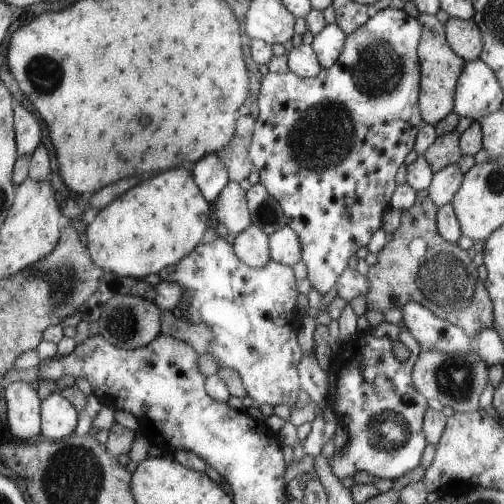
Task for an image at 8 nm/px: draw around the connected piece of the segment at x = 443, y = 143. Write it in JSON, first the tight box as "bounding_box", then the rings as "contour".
{"bounding_box":[422,130,463,172],"contour":[[[456,130],[437,136],[436,142],[422,154],[434,172],[457,164],[463,155],[459,145],[460,133]]]}

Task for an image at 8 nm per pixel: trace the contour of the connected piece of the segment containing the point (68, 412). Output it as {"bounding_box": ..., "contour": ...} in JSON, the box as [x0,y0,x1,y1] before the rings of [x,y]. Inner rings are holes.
{"bounding_box":[41,393,79,441],"contour":[[[52,393],[41,402],[41,435],[55,441],[72,435],[78,426],[79,412],[68,398]]]}

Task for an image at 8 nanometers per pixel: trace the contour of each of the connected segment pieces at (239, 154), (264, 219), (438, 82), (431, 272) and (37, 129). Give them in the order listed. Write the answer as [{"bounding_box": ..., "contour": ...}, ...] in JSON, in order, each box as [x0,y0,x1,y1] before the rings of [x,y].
[{"bounding_box":[216,115,255,183],"contour":[[[251,115],[242,116],[238,119],[236,137],[230,140],[226,147],[216,151],[218,158],[224,163],[228,171],[229,179],[239,183],[248,178],[254,170],[250,155],[249,146],[254,132],[255,120]]]},{"bounding_box":[248,183,287,236],"contour":[[[256,183],[248,190],[252,225],[261,228],[268,236],[282,230],[287,225],[287,218],[280,204],[266,190],[262,183]]]},{"bounding_box":[417,14,464,126],"contour":[[[419,14],[421,38],[417,46],[420,69],[420,96],[418,96],[418,108],[424,124],[435,126],[443,118],[446,118],[454,108],[454,88],[458,82],[464,60],[450,50],[448,37],[445,35],[445,24],[442,24],[436,15]]]},{"bounding_box":[366,197,494,340],"contour":[[[428,197],[416,200],[412,208],[402,211],[399,228],[392,233],[392,240],[378,252],[377,264],[370,266],[366,274],[366,306],[384,314],[391,309],[402,312],[406,304],[417,302],[462,328],[473,340],[480,330],[494,324],[492,300],[486,292],[485,282],[480,280],[473,258],[457,243],[440,236],[436,228],[436,212],[438,207]]]},{"bounding_box":[14,102,42,158],"contour":[[[16,102],[14,108],[17,110],[17,124],[14,128],[17,132],[18,156],[30,158],[42,140],[42,126],[40,126],[40,120],[36,118],[36,114],[28,106]]]}]

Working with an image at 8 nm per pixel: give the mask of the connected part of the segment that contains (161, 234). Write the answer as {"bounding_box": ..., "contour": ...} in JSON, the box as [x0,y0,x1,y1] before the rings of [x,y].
{"bounding_box":[85,167,210,279],"contour":[[[184,167],[168,169],[146,176],[106,208],[97,212],[91,224],[85,224],[86,248],[105,270],[116,276],[144,279],[173,267],[202,242],[208,230],[210,204]]]}

